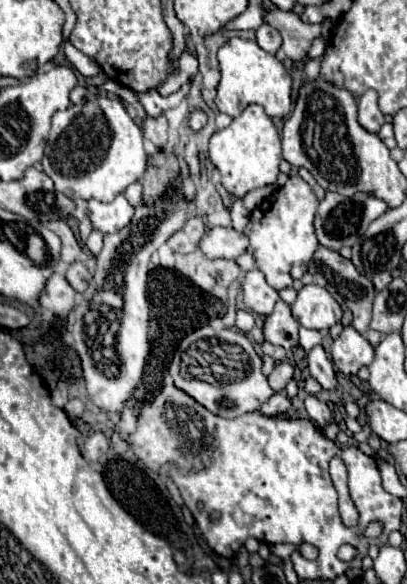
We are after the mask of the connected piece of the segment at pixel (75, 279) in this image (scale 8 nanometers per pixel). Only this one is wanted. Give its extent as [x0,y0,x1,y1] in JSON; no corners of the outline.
[65,257,95,293]

